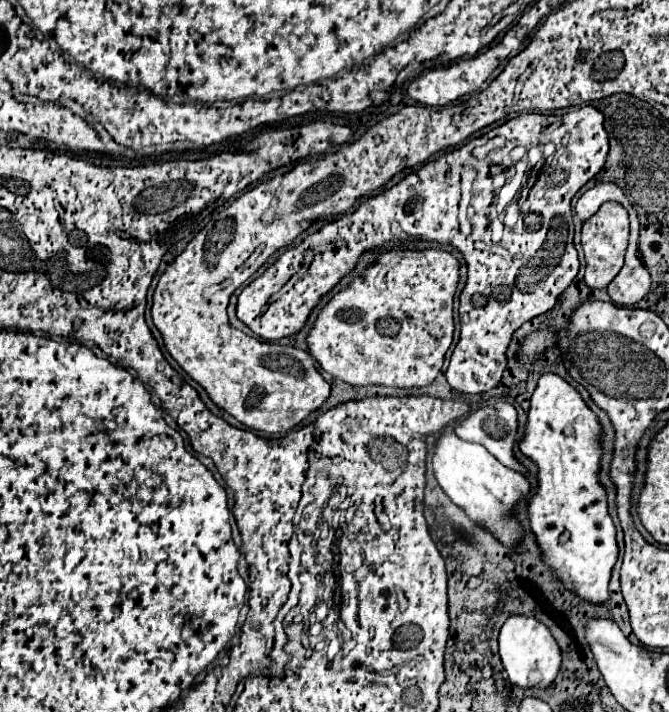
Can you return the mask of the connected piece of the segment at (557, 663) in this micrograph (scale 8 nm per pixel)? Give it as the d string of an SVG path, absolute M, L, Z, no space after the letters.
M511 615L499 631L499 655L509 681L519 687L549 687L561 667L561 651L549 629L535 617Z

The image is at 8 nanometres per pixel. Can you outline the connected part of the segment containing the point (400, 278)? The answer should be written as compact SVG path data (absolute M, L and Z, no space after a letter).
M391 249L379 255L361 275L357 275L347 289L341 289L335 293L327 305L319 311L311 331L309 331L309 353L315 355L315 361L321 365L323 371L331 375L339 375L349 385L385 385L385 387L425 387L431 385L437 373L441 371L445 353L453 341L453 295L459 283L459 261L453 253L441 251L441 249L421 249L421 251L409 251L409 249Z

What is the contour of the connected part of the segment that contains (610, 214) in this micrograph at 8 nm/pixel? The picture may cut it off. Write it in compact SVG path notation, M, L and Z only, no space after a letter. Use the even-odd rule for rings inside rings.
M605 203L605 207L597 211L597 215L593 215L591 219L583 223L581 245L583 245L585 261L587 261L585 283L591 289L607 287L613 281L613 277L621 271L627 239L629 239L629 219L627 219L627 211L619 203ZM587 251L589 251L589 259L587 259Z

